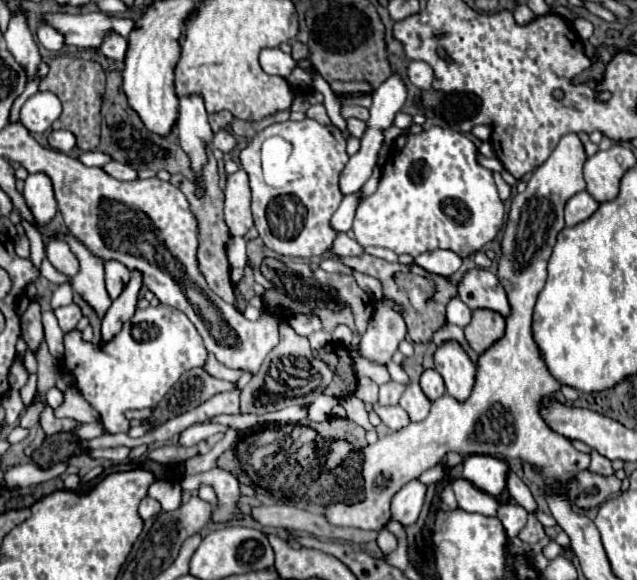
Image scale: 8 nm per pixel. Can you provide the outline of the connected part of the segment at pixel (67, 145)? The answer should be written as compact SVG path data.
M50 131L48 135L48 143L52 149L56 151L62 151L62 153L70 153L74 147L76 147L76 137L70 133L70 131Z

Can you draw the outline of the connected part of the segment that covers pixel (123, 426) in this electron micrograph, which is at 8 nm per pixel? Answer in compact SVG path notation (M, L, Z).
M156 305L146 309L136 309L134 317L128 319L120 333L114 335L110 341L92 345L90 341L82 341L82 333L72 329L64 335L64 363L62 373L68 373L74 379L76 389L84 395L84 399L100 413L100 421L104 423L109 434L128 433L130 422L125 413L128 409L146 409L158 405L158 401L168 393L168 389L180 379L182 373L202 367L206 361L206 347L202 337L198 335L192 321L178 309L170 305Z

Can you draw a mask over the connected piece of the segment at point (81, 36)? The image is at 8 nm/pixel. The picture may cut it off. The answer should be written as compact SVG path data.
M100 11L88 13L88 15L68 15L68 13L44 13L42 23L54 27L58 33L64 35L66 45L74 47L86 47L96 49L100 47L104 33L114 29L122 37L128 37L128 33L134 27L134 21L130 17L108 17Z

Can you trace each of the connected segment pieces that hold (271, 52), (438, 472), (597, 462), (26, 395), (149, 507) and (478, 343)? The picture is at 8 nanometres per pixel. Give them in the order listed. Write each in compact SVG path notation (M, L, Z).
M264 49L260 53L260 65L268 75L288 77L294 71L296 61L292 59L292 55L282 53L280 49Z
M438 465L434 469L428 469L426 473L422 473L422 477L418 477L422 483L438 483L444 479L444 465Z
M596 449L590 453L592 455L592 463L590 463L590 471L594 473L600 473L600 475L614 475L614 469L612 469L612 461L602 457Z
M30 375L28 383L20 389L20 397L22 397L22 403L28 407L34 399L34 393L36 393L36 375Z
M146 497L146 499L140 503L140 517L142 517L142 519L156 517L160 511L162 511L160 503L158 503L156 499L152 499L152 497Z
M476 309L470 325L464 327L464 335L468 345L476 353L482 353L504 335L504 317L490 309Z

